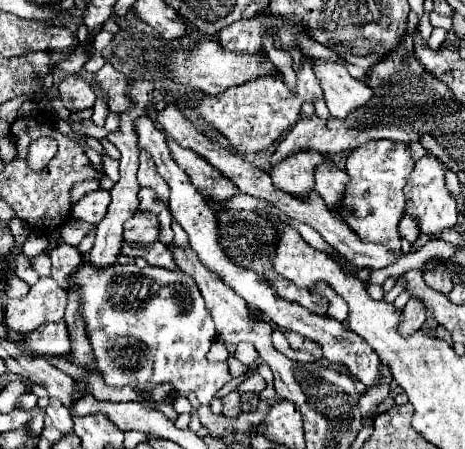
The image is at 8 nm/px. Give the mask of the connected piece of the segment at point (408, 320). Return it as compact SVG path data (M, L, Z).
M409 300L409 302L405 304L405 308L401 310L403 322L399 324L399 334L401 334L401 336L409 336L409 334L417 332L417 330L423 326L425 318L427 318L425 314L427 314L427 312L425 312L425 308L423 308L421 302Z

